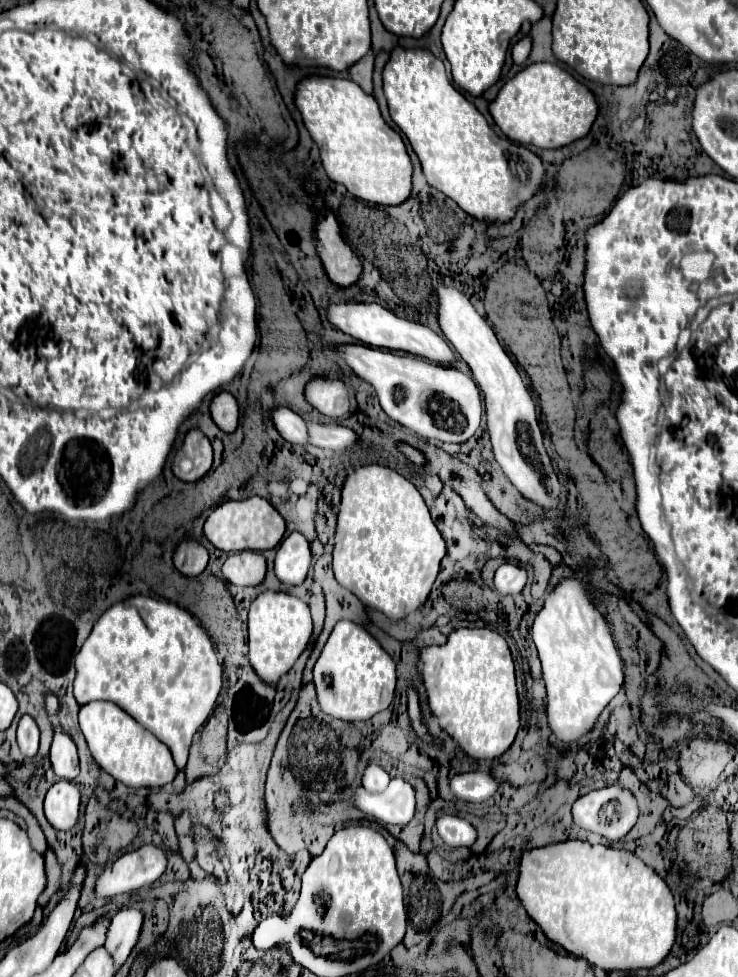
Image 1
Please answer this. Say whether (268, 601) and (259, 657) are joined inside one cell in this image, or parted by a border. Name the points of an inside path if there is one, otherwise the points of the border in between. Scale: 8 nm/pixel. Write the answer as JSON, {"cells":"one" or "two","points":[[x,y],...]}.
{"cells":"one","points":[[264,608]]}

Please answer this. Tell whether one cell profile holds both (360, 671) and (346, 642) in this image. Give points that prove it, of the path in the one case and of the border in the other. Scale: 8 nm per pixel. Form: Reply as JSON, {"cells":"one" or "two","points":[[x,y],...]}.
{"cells":"one","points":[[356,655]]}

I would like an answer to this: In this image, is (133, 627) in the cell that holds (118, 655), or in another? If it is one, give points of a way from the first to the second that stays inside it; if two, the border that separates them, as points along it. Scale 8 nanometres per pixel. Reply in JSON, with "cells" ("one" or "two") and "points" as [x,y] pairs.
{"cells":"one","points":[[127,649],[136,644]]}

